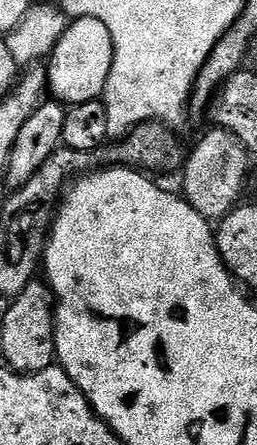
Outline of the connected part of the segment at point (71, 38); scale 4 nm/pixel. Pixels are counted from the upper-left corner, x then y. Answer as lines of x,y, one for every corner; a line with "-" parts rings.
81,17
68,23
48,61
48,89
59,104
75,107
98,101
105,92
114,62
114,41
101,20

